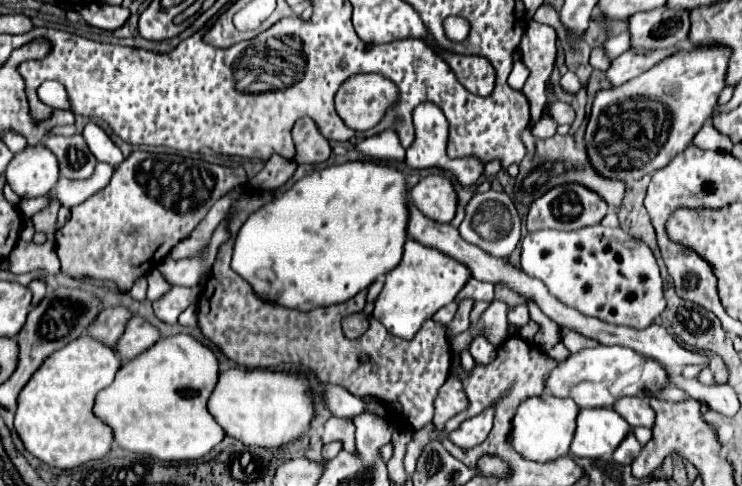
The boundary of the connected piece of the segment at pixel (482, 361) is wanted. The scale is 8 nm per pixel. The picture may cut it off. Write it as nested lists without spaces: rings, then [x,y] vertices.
[[[476,337],[470,345],[470,355],[478,365],[488,365],[496,357],[496,347],[490,345],[484,337]]]

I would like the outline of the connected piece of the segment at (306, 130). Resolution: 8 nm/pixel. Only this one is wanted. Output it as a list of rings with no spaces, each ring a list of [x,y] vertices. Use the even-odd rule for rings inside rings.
[[[308,117],[294,123],[292,138],[296,143],[294,161],[314,165],[328,159],[328,141],[318,133],[318,127]]]

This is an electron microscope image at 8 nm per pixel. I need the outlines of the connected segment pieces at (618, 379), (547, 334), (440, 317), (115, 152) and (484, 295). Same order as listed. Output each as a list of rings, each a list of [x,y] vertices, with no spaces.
[[[598,345],[570,355],[546,379],[546,391],[556,397],[570,397],[578,407],[612,407],[622,397],[658,397],[668,385],[668,375],[658,361],[642,357],[632,349]]]
[[[527,299],[526,304],[529,309],[530,318],[534,318],[538,325],[540,325],[540,329],[538,329],[538,333],[534,337],[534,345],[538,345],[542,351],[548,351],[550,347],[554,347],[556,343],[562,341],[560,327],[552,319],[548,319],[534,301]]]
[[[450,303],[450,305],[446,305],[446,307],[442,307],[440,311],[436,311],[434,313],[434,321],[436,323],[442,323],[442,325],[448,325],[452,319],[454,319],[454,313],[456,313],[456,303]]]
[[[88,123],[84,127],[84,139],[92,151],[92,155],[102,161],[102,163],[108,163],[112,167],[116,167],[124,157],[122,157],[122,151],[114,145],[114,141],[104,133],[104,129],[100,129],[96,123]]]
[[[470,279],[466,283],[466,287],[458,293],[456,301],[464,299],[464,297],[470,297],[474,301],[486,301],[486,303],[490,303],[494,299],[494,285],[482,283],[482,281],[476,281],[476,279]]]

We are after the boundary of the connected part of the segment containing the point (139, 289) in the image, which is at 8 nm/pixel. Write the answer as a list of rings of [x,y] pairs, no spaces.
[[[139,277],[134,285],[132,286],[129,294],[134,300],[143,301],[146,298],[146,291],[147,291],[147,280],[145,277]]]

